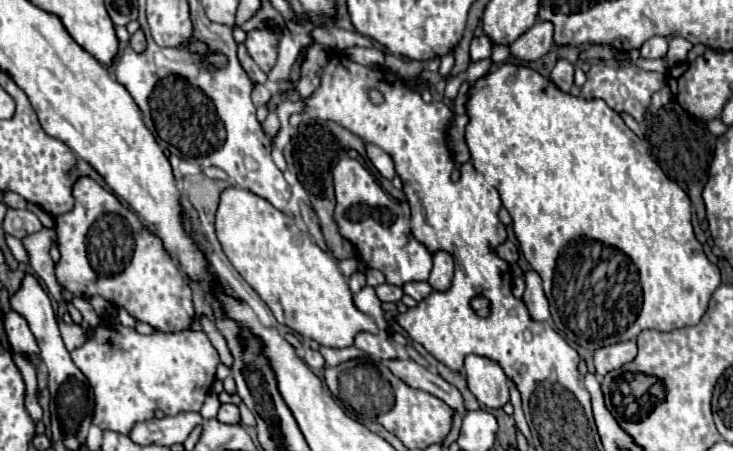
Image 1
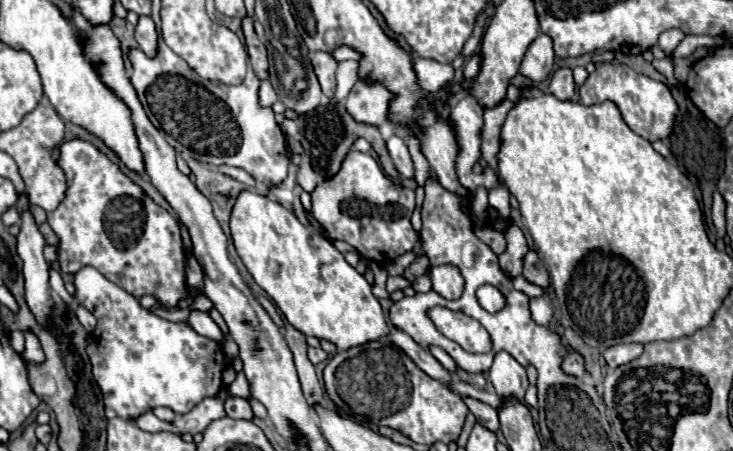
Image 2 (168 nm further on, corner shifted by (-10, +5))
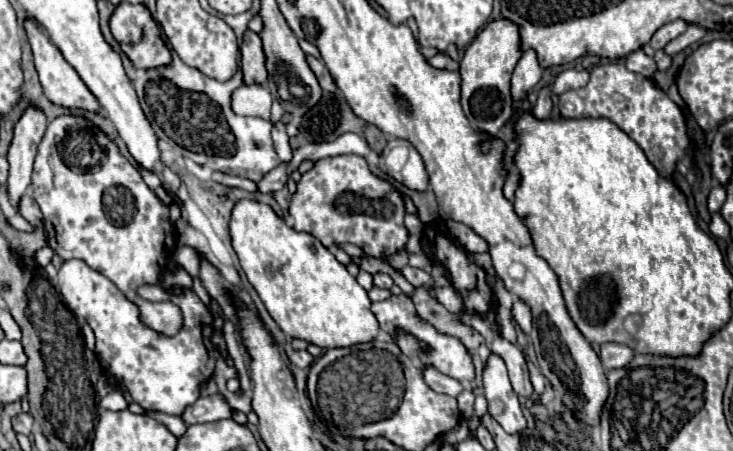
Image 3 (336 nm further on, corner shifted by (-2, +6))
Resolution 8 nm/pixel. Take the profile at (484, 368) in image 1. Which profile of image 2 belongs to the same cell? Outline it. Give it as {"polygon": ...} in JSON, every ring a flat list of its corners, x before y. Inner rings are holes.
{"polygon":[[508,351,496,353,488,379,500,397,514,395,516,399,524,401,524,393,528,389,526,369]]}

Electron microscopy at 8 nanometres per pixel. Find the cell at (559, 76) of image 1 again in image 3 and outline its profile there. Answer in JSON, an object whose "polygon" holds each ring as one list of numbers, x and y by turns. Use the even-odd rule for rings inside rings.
{"polygon":[[548,84,538,90,538,102,536,102,536,108,532,110,532,114,540,116,540,118,548,118,550,110,552,110,552,86]]}

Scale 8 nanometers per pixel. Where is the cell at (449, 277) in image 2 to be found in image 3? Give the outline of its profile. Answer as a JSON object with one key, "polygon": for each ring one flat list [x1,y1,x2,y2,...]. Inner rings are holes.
{"polygon":[[432,286,436,290,436,298,438,302,442,302,446,306,446,310,450,312,460,312,462,308,462,300,460,294,452,288,452,286]]}

